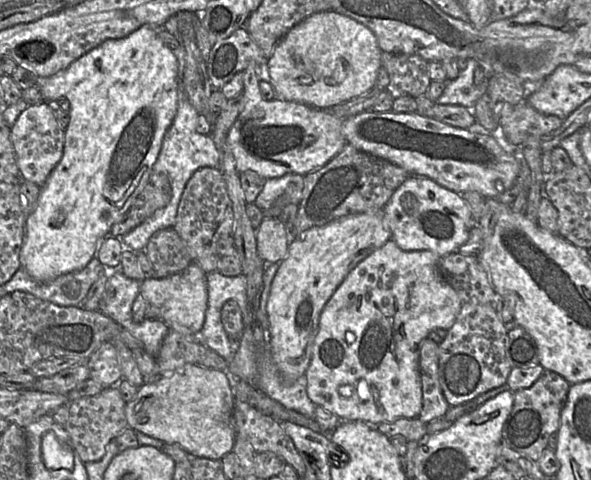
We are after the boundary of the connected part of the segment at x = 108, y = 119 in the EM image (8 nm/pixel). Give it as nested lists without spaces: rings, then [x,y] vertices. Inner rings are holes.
[[[143,25],[124,38],[108,39],[75,60],[66,69],[52,76],[39,78],[37,86],[40,89],[43,101],[56,102],[62,97],[69,100],[70,120],[65,129],[63,155],[41,187],[36,206],[26,219],[25,238],[20,251],[20,263],[22,268],[24,268],[33,279],[39,282],[52,281],[63,274],[82,270],[87,266],[90,260],[96,256],[100,241],[107,235],[110,235],[109,231],[112,225],[125,214],[148,180],[151,169],[160,152],[163,137],[177,111],[177,79],[177,57],[173,50],[164,44],[158,37],[156,28],[150,25]]]

